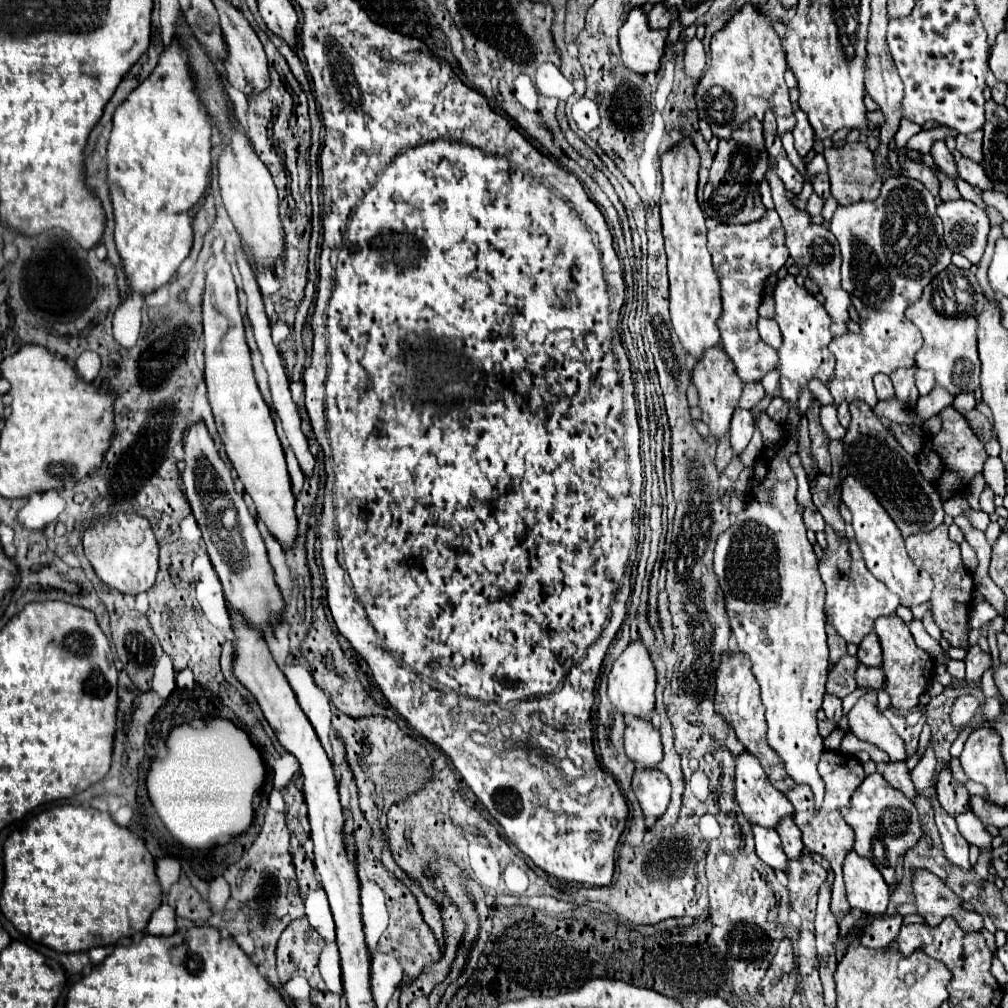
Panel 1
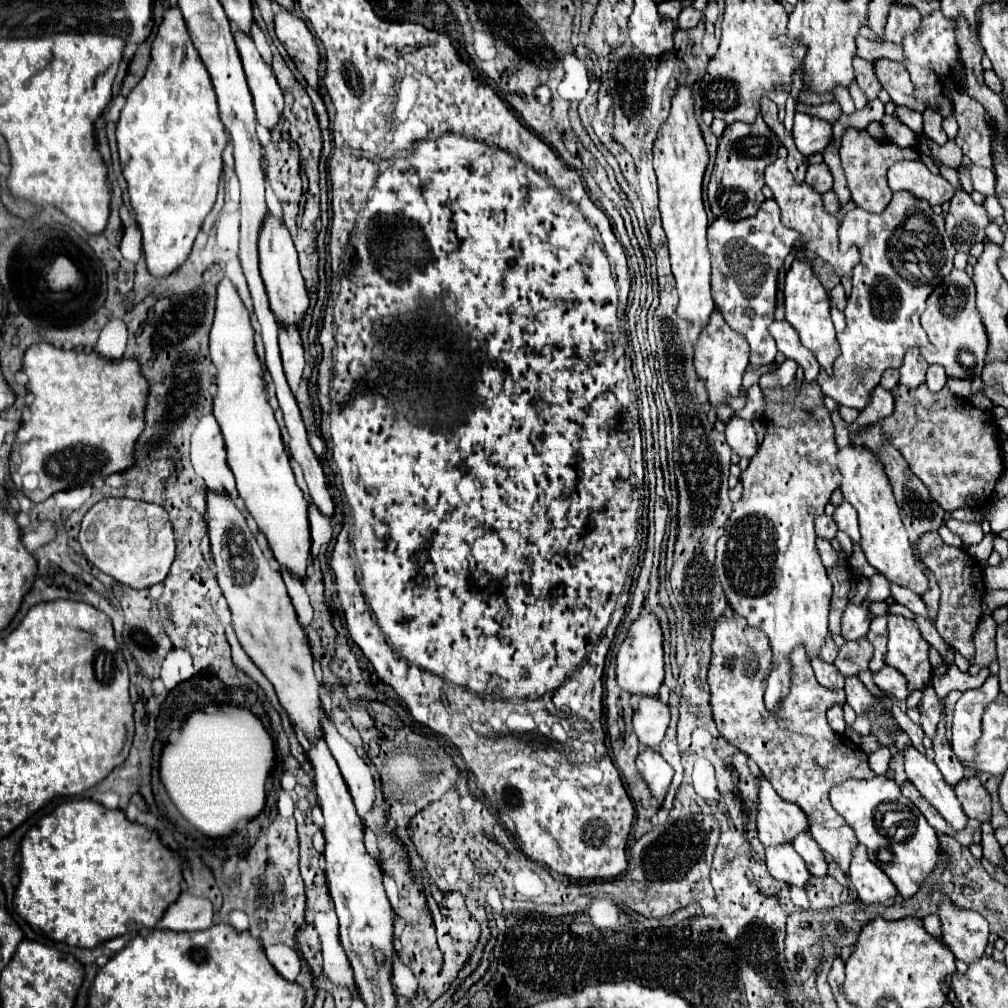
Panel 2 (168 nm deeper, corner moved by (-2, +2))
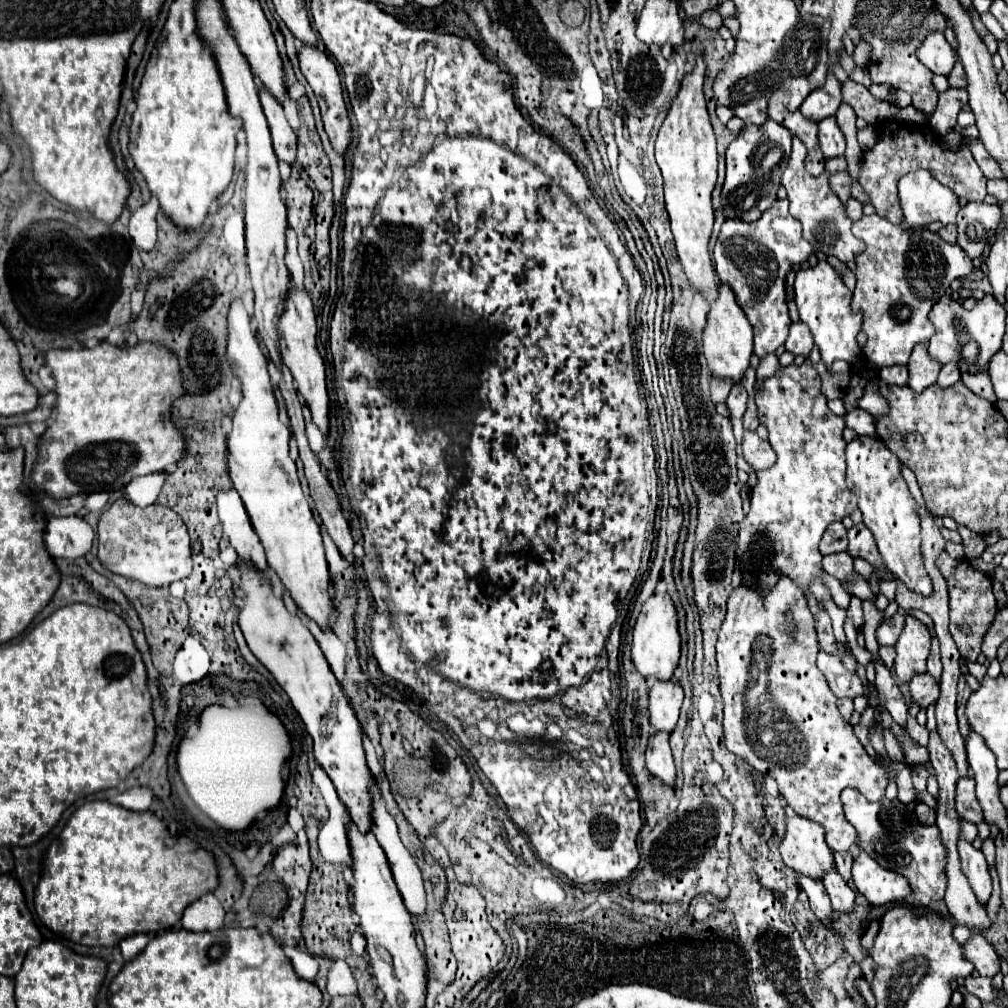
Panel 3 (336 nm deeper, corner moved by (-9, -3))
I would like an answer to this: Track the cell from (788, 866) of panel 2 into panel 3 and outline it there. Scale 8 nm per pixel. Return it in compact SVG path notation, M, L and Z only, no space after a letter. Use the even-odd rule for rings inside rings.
M798 875L796 877L798 881L798 887L802 891L806 891L808 899L810 899L810 907L814 909L816 917L822 921L822 923L830 923L830 915L832 915L832 905L830 905L830 899L828 899L828 893L824 889L824 883L820 879L810 879L806 875Z

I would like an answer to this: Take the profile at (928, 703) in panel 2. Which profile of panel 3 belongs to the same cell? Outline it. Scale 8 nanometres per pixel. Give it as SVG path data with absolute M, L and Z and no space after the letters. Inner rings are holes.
M932 639L932 651L928 657L928 673L940 681L940 673L942 673L942 663L940 663L940 651L938 651L938 639Z

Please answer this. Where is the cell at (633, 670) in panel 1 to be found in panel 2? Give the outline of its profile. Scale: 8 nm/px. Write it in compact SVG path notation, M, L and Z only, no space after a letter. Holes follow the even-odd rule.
M641 614L627 632L617 654L617 682L631 694L657 696L663 682L663 632L655 614Z

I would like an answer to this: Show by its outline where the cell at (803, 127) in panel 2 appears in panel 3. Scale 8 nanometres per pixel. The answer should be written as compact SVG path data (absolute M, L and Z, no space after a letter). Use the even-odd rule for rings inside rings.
M826 117L824 121L818 123L818 141L820 141L820 149L826 159L844 155L844 151L846 151L844 133L836 125L834 117Z

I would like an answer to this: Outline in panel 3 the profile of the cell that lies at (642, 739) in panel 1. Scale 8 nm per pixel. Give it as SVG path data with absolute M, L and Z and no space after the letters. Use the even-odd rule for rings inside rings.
M656 681L652 685L648 711L650 711L650 725L656 733L674 731L674 727L678 723L682 699L684 699L684 691L682 691L680 683Z

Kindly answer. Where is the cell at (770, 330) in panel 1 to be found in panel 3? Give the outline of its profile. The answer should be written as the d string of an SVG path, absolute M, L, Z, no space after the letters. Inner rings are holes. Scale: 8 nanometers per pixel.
M792 323L790 325L790 335L784 343L786 351L790 351L792 355L804 355L804 357L810 357L810 351L814 347L814 341L812 341L812 335L810 335L810 329L802 323Z

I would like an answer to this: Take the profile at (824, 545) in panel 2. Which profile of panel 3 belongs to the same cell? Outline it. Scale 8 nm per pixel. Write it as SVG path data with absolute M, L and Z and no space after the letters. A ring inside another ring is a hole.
M844 551L844 553L832 553L832 555L826 555L824 561L822 561L824 569L828 575L836 577L842 585L844 591L850 589L850 585L854 583L854 577L858 575L856 569L854 569L854 559Z

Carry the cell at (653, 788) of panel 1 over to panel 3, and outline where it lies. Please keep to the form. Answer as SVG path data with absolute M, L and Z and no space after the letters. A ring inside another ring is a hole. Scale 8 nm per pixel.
M656 733L650 737L648 749L646 749L646 767L662 783L674 787L676 765L672 761L672 751L668 745L668 733Z

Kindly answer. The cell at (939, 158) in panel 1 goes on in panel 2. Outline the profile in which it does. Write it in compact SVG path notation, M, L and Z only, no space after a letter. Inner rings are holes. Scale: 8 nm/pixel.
M925 110L925 112L923 112L923 122L925 122L923 132L925 132L931 140L935 140L937 144L945 144L945 142L947 142L947 134L945 134L943 128L941 128L943 116L939 114L939 110Z

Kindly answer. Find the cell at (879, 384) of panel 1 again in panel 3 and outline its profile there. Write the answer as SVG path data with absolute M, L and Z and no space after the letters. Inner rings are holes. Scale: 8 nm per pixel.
M894 365L894 367L884 367L880 369L880 379L888 385L906 385L908 381L908 367L904 365Z

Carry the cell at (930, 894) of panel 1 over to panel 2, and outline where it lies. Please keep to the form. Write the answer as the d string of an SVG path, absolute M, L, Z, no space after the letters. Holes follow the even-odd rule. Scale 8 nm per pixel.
M941 898L939 918L943 922L943 942L951 948L957 960L973 964L985 954L989 926L981 914L959 910L949 898Z

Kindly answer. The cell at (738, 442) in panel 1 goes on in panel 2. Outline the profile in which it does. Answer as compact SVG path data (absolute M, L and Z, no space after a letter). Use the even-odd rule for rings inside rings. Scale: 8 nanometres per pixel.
M733 416L727 424L727 442L733 448L733 452L737 452L741 458L753 458L759 450L757 438L755 438L755 430L753 424L749 420L743 420L739 416Z

